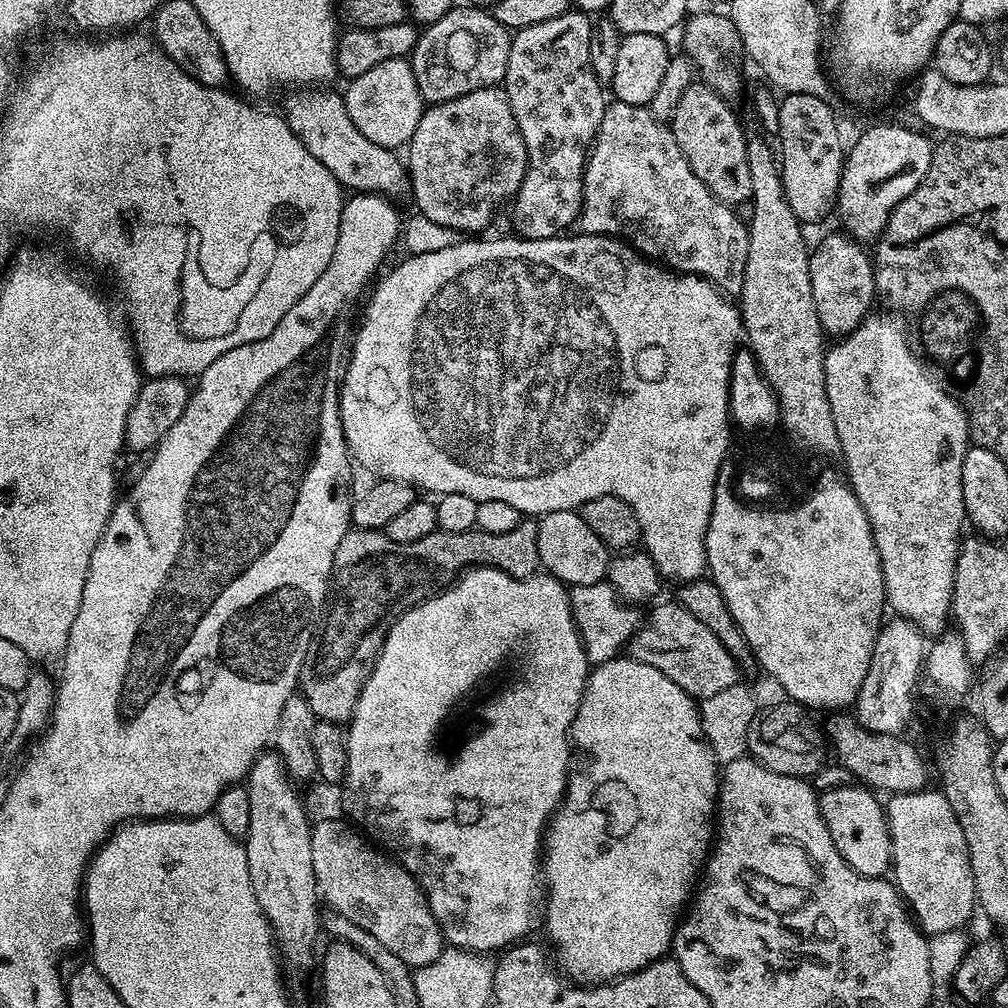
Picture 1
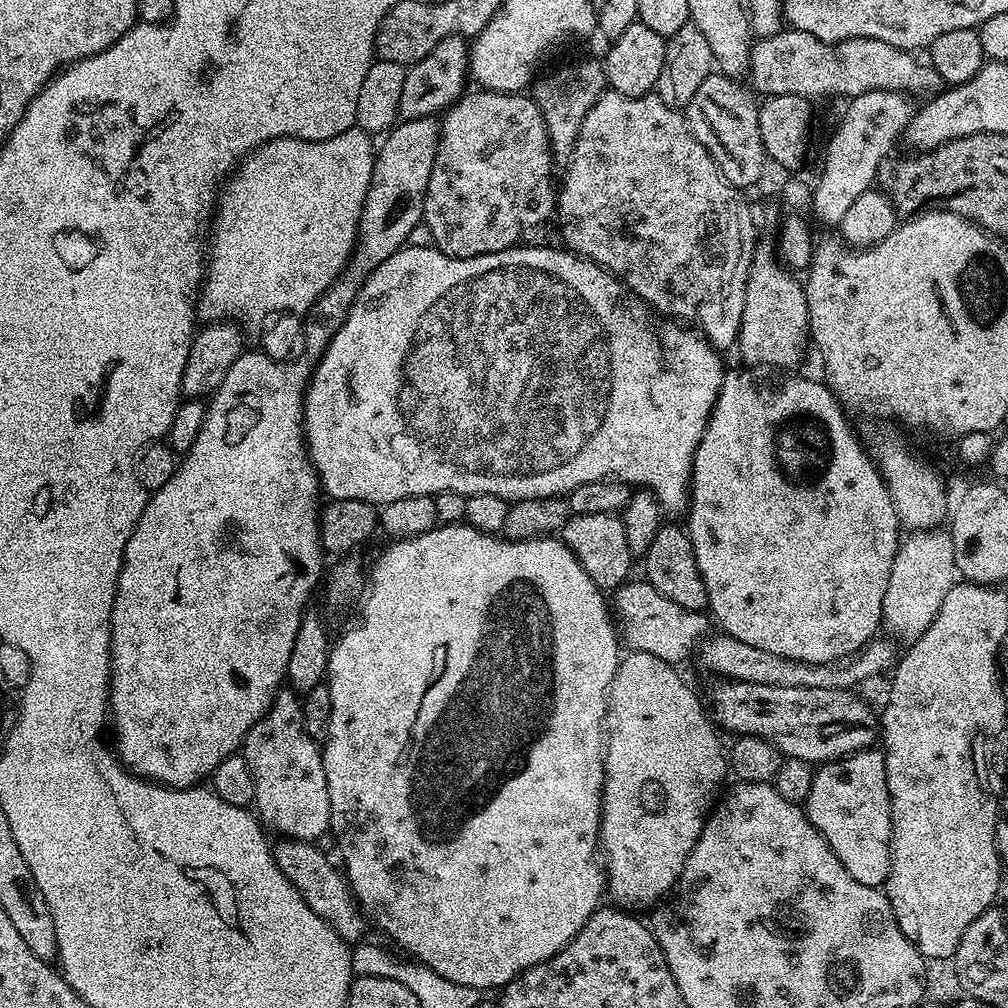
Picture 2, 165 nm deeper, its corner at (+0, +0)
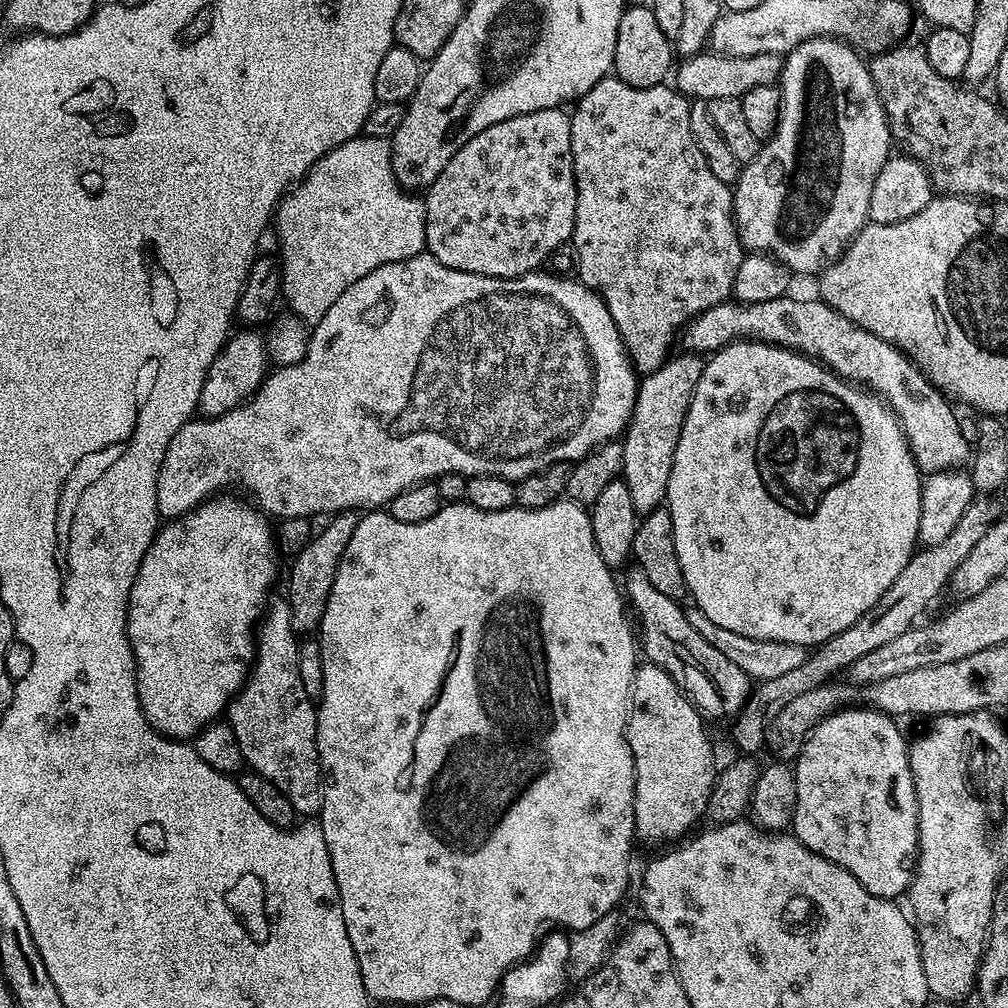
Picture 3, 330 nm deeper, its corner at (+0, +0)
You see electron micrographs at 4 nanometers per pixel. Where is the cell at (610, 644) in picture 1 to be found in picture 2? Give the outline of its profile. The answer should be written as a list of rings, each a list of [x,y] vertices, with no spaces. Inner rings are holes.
[[[640,579],[641,581],[634,580],[621,584],[614,592],[614,596],[616,596],[616,604],[614,600],[614,620],[618,625],[619,639],[633,652],[654,654],[654,658],[662,658],[662,662],[673,666],[679,665],[679,660],[686,659],[691,652],[693,655],[699,649],[705,637],[709,635],[709,617],[704,612],[682,610],[682,606],[678,606],[678,602],[670,602],[670,598],[658,594],[658,590],[654,590],[652,584],[645,582],[643,579]]]

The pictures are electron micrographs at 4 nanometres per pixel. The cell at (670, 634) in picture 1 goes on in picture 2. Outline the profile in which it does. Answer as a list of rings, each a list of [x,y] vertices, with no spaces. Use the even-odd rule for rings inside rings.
[[[727,634],[709,635],[698,649],[698,657],[713,677],[759,685],[798,686],[810,689],[853,689],[856,684],[868,680],[895,667],[898,648],[891,639],[873,638],[863,644],[853,656],[846,656],[834,663],[804,663],[794,659],[782,658],[782,654],[770,654],[770,650],[758,650],[738,638]]]

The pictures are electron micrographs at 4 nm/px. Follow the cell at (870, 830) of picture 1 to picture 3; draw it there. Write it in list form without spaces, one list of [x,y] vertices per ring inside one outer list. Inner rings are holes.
[[[853,706],[842,708],[839,712],[832,712],[825,720],[820,721],[806,739],[801,743],[800,754],[794,761],[794,771],[796,774],[796,809],[792,811],[791,831],[802,843],[814,854],[850,870],[870,894],[885,898],[900,898],[907,893],[909,886],[912,885],[912,877],[916,874],[916,857],[920,855],[918,846],[918,798],[916,797],[916,787],[914,786],[914,774],[910,770],[910,758],[908,750],[909,741],[904,741],[904,736],[900,733],[900,728],[895,719],[887,716],[884,712],[878,712],[874,708],[867,706]]]

